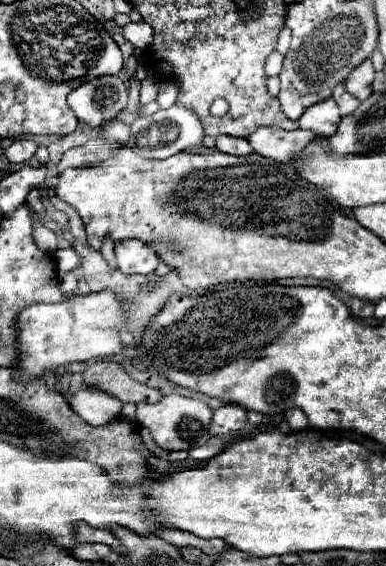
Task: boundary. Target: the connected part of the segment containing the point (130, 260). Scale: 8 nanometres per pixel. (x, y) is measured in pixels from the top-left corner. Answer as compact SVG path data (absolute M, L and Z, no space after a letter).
M137 239L117 243L115 253L117 253L117 267L124 274L149 275L160 263L157 253Z

